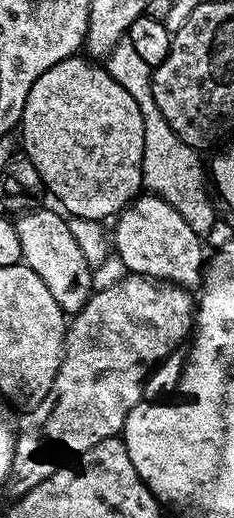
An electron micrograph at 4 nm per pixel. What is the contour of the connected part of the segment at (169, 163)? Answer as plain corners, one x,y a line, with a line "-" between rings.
125,37
116,43
114,49
106,57
106,70
118,81
118,85
134,97
134,101
138,102
139,112
142,113
144,187
151,194
162,196
189,222
190,229
201,237
206,237
210,229
218,222
218,215
204,191
206,169
205,166
204,169
202,167
199,157
201,154
197,148
186,145
162,117
161,110
158,109
153,97
152,69

